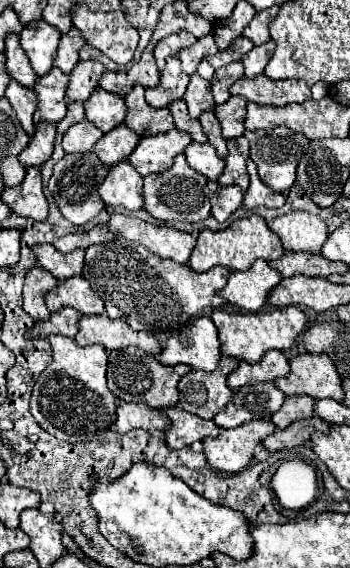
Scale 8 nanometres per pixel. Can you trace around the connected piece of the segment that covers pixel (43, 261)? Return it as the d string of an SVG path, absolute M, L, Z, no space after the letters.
M34 245L32 251L38 259L38 265L44 267L46 271L50 271L58 281L66 281L70 277L82 275L82 265L84 265L84 251L82 249L62 255L52 245Z

